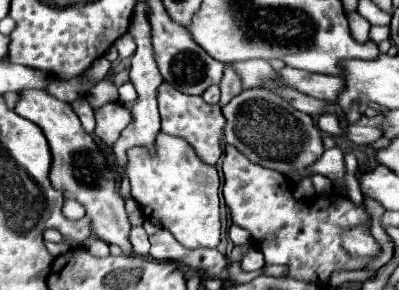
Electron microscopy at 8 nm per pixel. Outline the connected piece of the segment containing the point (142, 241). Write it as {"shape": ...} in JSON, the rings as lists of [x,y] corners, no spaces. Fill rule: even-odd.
{"shape":[[[142,226],[132,228],[132,232],[130,232],[130,242],[132,242],[132,246],[134,246],[134,254],[138,254],[138,256],[142,256],[142,258],[148,258],[150,240],[148,240],[148,234],[144,232]]]}

